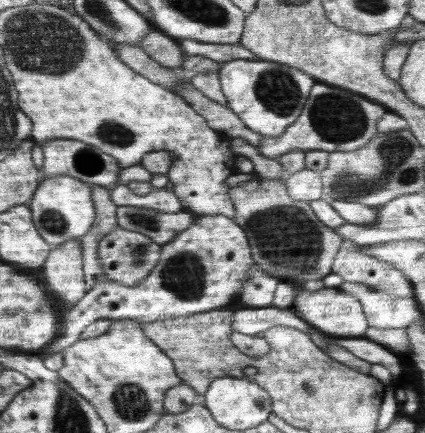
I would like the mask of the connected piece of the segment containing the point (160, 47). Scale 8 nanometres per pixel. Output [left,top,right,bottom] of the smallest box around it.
[139,27,182,68]

